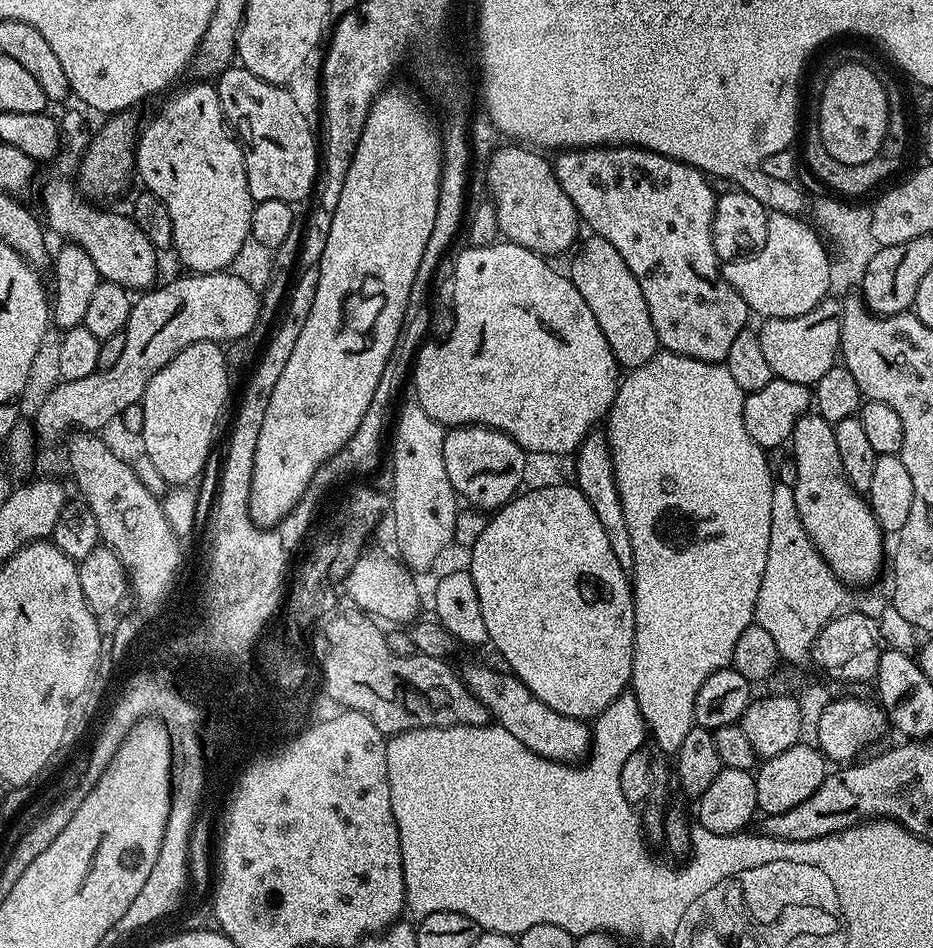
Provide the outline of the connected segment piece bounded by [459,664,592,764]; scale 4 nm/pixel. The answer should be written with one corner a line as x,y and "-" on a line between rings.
468,664
465,668
461,667
459,673
476,700
486,706
489,717
499,727
510,730
510,734
514,734
514,738
518,738
518,742
525,744
534,754
544,760
558,760
561,764
583,761
592,747
592,728
578,718
550,710
550,706
539,700
511,671
500,668
491,668
488,664

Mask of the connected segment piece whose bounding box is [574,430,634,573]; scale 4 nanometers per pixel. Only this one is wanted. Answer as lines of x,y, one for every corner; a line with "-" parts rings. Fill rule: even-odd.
593,430
580,443
574,453
576,459
576,477
574,483
580,493
594,506
594,514
598,514
598,522
602,522
602,530
606,530
606,538
610,538
610,546
614,550
614,558
618,558
618,566
631,573
634,566
634,546
630,542
630,530
626,526
626,514
622,514
622,498
618,498
618,486
614,478
614,462
610,454
608,437
603,431

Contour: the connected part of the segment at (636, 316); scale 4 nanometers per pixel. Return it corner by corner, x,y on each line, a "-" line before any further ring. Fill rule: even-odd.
601,236
589,237
579,245
581,248
570,264
568,277
597,319
617,364
626,370
645,365
660,347
642,288
614,246

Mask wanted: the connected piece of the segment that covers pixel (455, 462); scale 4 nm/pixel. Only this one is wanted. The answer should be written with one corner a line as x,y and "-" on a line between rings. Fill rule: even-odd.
466,424
463,426
452,426
444,433
444,445
442,453
445,459
446,475
450,478
450,484
456,492
457,497
465,504
473,504
473,509
499,510
521,491
520,483
524,480
524,467
527,466
529,457
524,449
518,446
514,438
496,428
485,428
482,424

